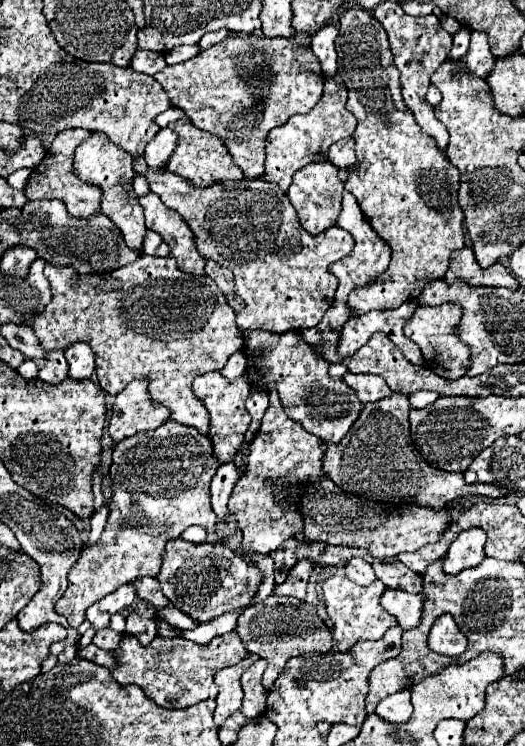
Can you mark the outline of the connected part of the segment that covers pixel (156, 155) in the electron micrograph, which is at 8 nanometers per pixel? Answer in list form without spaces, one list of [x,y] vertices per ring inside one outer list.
[[[165,127],[163,131],[159,131],[155,135],[155,139],[151,141],[151,145],[145,147],[145,161],[149,167],[163,167],[169,157],[173,155],[173,151],[177,149],[177,133],[171,131],[169,127]]]

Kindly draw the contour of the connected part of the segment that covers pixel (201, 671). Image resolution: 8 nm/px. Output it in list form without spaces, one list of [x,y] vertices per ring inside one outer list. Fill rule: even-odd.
[[[237,631],[219,635],[207,645],[199,645],[183,637],[169,639],[169,637],[157,635],[151,641],[151,645],[143,647],[139,639],[133,639],[133,637],[135,635],[127,635],[127,633],[121,637],[119,647],[113,653],[117,659],[117,665],[111,673],[121,685],[129,685],[129,683],[139,685],[147,697],[151,697],[159,707],[165,707],[165,709],[185,709],[209,697],[217,697],[217,685],[213,683],[215,671],[235,665],[243,657],[247,657],[247,651]]]

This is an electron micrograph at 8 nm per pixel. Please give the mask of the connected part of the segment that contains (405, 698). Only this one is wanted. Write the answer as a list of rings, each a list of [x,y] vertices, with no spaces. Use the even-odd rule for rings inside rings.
[[[409,689],[397,691],[395,695],[385,697],[375,711],[379,717],[391,721],[391,723],[403,723],[411,717],[411,693]]]

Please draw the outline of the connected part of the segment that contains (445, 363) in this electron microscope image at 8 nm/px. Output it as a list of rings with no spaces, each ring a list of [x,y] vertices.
[[[455,305],[417,307],[415,315],[405,325],[405,335],[421,347],[421,351],[427,359],[427,367],[433,369],[441,377],[461,377],[465,373],[465,369],[469,367],[469,353],[467,353],[469,349],[467,349],[467,345],[459,343],[459,339],[455,337],[455,331],[453,331],[459,317],[461,317],[461,307],[455,307]]]

